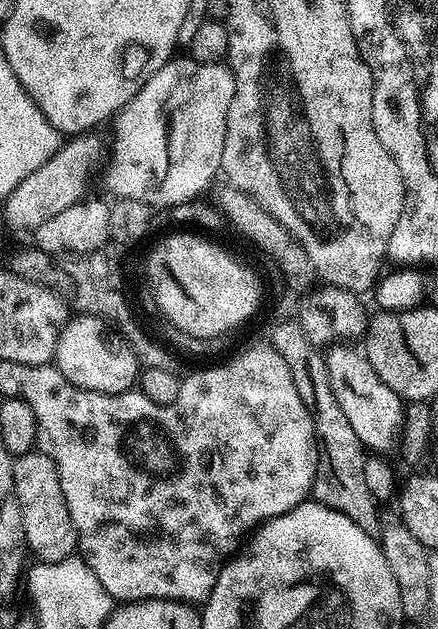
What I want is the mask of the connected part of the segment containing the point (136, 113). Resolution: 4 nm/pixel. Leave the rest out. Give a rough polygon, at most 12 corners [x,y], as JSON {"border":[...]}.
{"border":[[174,56],[112,118],[105,185],[164,211],[221,173],[233,77]]}

